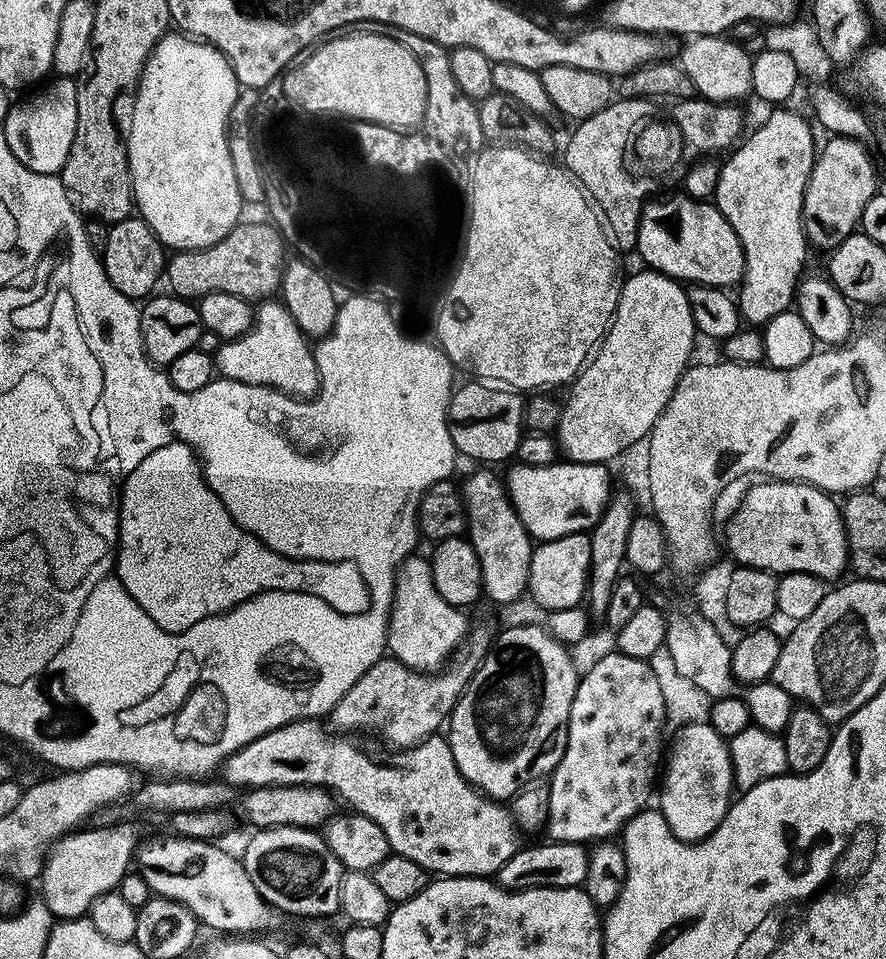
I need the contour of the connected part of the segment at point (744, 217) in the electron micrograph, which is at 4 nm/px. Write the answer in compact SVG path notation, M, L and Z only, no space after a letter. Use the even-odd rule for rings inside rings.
M777 107L775 109L777 112L770 113L769 116L765 118L764 125L762 125L761 128L756 128L749 134L748 141L745 142L744 140L739 146L731 149L730 155L732 155L732 157L730 157L728 161L723 161L723 163L719 165L720 181L717 182L717 188L714 195L716 208L724 215L726 222L730 222L734 234L738 234L738 242L744 251L744 279L741 280L738 285L738 291L740 291L740 296L738 295L738 303L740 305L743 319L752 326L764 326L773 316L776 315L777 312L787 312L793 307L796 298L797 284L805 275L806 270L804 270L804 263L808 260L808 252L810 253L808 239L804 237L804 195L806 194L806 182L812 173L813 164L816 163L818 140L816 144L815 138L812 137L813 125L811 123L808 125L798 113L787 112L784 108L787 107Z

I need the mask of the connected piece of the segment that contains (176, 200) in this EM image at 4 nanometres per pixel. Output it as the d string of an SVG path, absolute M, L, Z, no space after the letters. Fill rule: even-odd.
M179 30L169 31L154 46L154 50L148 56L144 69L140 72L140 82L134 89L136 105L132 108L132 125L126 128L126 147L128 150L128 165L132 175L132 198L135 211L139 219L144 220L152 227L152 233L159 238L161 244L172 250L185 248L209 248L214 242L226 238L230 229L241 223L240 208L245 207L244 199L240 197L238 190L238 178L234 178L234 162L230 162L230 150L228 149L228 118L232 115L232 107L238 95L236 75L225 58L214 45L202 40L197 40Z

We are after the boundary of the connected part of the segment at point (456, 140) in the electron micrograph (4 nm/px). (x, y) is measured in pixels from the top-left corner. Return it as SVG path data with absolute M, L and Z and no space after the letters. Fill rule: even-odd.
M389 27L386 34L390 39L406 46L406 50L410 50L410 54L418 58L424 71L428 105L424 111L423 127L428 127L436 135L437 142L445 144L448 148L457 148L460 152L478 151L483 144L486 144L486 137L482 134L480 110L477 101L472 100L458 88L458 82L454 80L454 73L450 70L449 49L443 48L441 44L430 38L410 34L410 30Z

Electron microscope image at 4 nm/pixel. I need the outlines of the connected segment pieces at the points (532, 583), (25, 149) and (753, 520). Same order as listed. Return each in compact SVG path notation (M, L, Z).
M575 532L557 540L537 543L532 550L528 592L538 607L545 613L575 608L585 599L588 587L588 570L592 566L590 558L591 539L585 533Z
M56 78L53 81L53 84L45 83L36 90L41 92L34 93L29 100L24 100L21 104L13 103L9 107L8 117L2 121L2 131L6 134L6 142L14 158L18 158L22 166L33 168L35 172L59 174L70 154L70 145L74 142L74 130L78 126L78 106L76 80Z
M765 479L764 484L756 484L744 496L744 501L740 504L740 509L732 516L732 521L728 524L728 552L736 559L737 565L745 568L764 568L767 572L773 574L785 574L789 572L805 572L808 575L814 575L817 579L823 582L836 582L841 579L840 576L849 567L850 561L848 558L848 542L844 539L844 517L842 508L839 503L835 504L833 497L829 493L823 492L821 488L816 488L812 484L798 484L795 480L773 480Z

